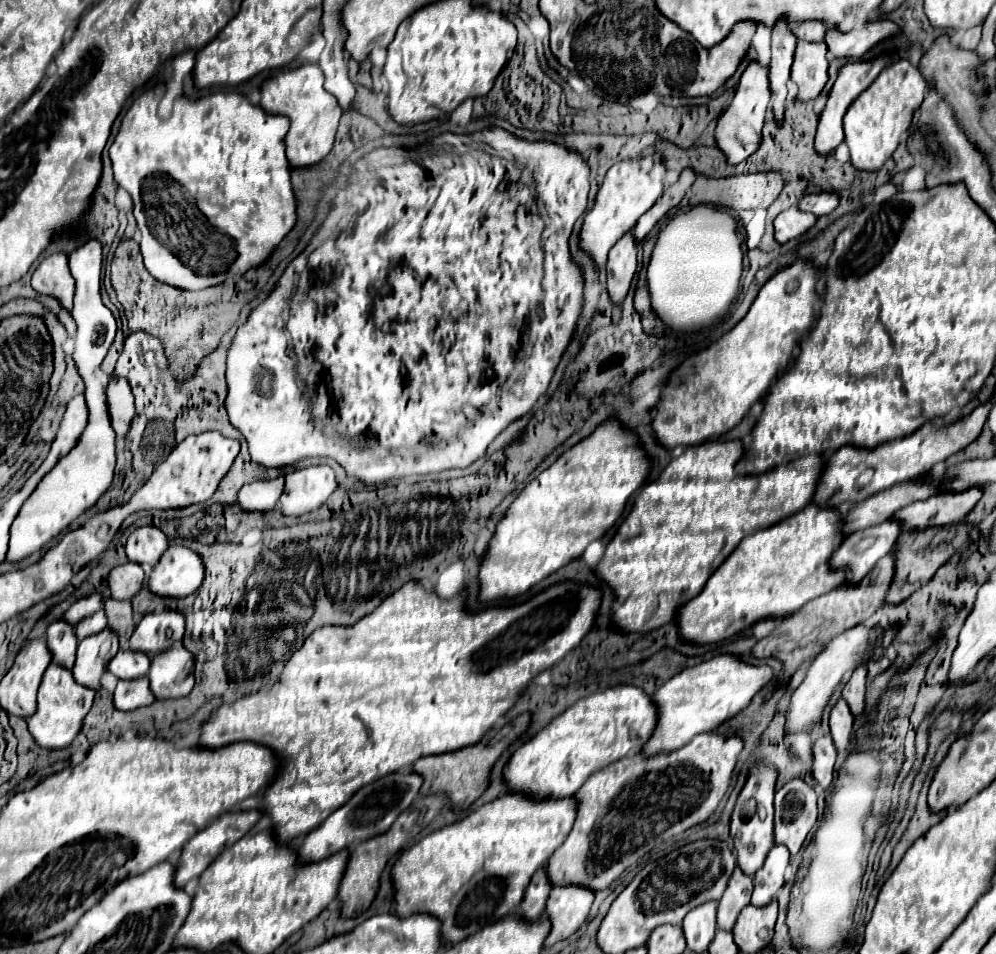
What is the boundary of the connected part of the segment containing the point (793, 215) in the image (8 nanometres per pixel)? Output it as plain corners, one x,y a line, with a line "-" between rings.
791,207
777,215
775,239
777,239
777,243
787,243
791,239
805,235
815,223
817,223
817,217
813,213
803,213
797,207

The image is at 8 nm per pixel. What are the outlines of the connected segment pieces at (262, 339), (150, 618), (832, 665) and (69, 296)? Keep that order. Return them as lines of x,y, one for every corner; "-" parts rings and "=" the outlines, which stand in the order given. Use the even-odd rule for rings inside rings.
487,129
483,133
468,135
446,132
437,136
427,147
420,147
419,153
417,148
411,149
410,153
409,149
400,147
381,147
373,150
363,159
359,159
355,165
353,181
347,187
347,191
353,193
351,197
353,211
347,213
347,201
337,197
335,203
338,205
337,210
332,212
317,230
307,245
307,251
289,264
273,289
271,297
265,299
257,309
253,309
247,323
237,329
237,335
229,349
229,357
227,357
229,393
227,393
225,407
231,425
237,431
241,431
241,435
247,439
251,461
263,467
285,467
305,457
331,457
347,471
347,475
359,477
364,484
370,484
399,477
399,475
401,477
415,475
415,473
425,475
425,473
439,473
445,469
469,467
473,461
485,455
487,445
507,425
511,425
515,419
527,413
535,405
535,401
547,391
549,377
553,377
553,371
561,361
567,343
571,341
583,303
583,279
579,269
571,263
567,237
571,235
573,223
587,209
587,193
589,193
587,177
589,177
589,167
579,153
567,151
565,147
547,141
531,141
531,143
521,141
511,133
507,133
505,129
-
298,275
299,297
291,301
291,309
289,309
287,305
289,293
293,291
294,295
-
487,283
495,287
491,289
481,287
-
525,327
529,331
533,349
525,361
523,373
519,375
517,353
521,351
521,333
=
163,611
145,615
135,627
129,649
151,655
163,653
171,649
175,643
183,639
185,633
185,617
179,611
=
857,625
857,627
847,629
845,633
841,633
839,637
835,637
817,655
817,659
811,663
811,667
807,671
807,677
803,679
803,683
791,695
791,709
789,709
789,719
787,719
787,725
785,725
785,733
801,733
801,731
807,731
811,727
811,723
821,717
823,709
829,703
831,693
841,683
843,675
845,673
851,673
857,665
861,665
859,651
861,651
863,645
867,645
867,647
871,645
871,637
875,637
875,627
873,629
865,629
863,625
=
55,253
35,269
31,287
41,293
59,299
63,309
71,311
73,295
75,295
75,281
67,267
67,257
63,253

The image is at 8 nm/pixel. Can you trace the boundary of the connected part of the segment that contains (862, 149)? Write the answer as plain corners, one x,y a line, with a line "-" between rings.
907,59
885,67
869,89
865,89
843,117
845,143
851,153
851,163
859,171
879,171
899,145
901,133
911,125
915,109
921,105
927,91
927,81
921,71

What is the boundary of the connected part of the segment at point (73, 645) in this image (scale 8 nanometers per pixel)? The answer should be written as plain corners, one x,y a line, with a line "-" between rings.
55,621
47,629
47,647
53,655
53,661
63,665
65,669
71,669
75,663
75,649
77,649
77,637
69,623

